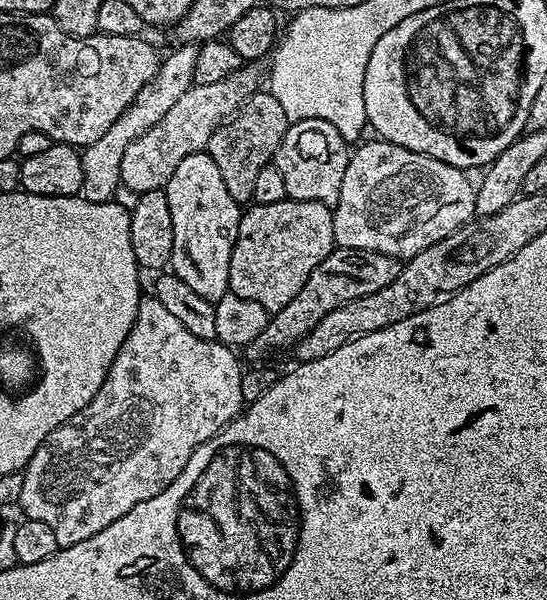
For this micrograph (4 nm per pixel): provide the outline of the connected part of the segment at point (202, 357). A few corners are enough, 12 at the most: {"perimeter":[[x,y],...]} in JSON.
{"perimeter":[[138,302],[96,398],[22,472],[59,548],[176,482],[244,364]]}

